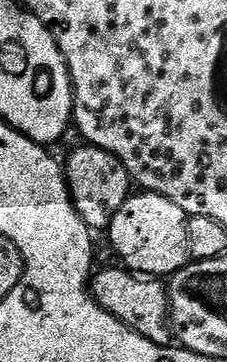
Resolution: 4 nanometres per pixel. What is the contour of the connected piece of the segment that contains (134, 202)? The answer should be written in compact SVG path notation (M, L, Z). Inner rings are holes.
M146 190L128 195L121 210L115 212L105 235L120 256L122 267L148 278L170 278L189 262L187 254L187 215L173 202Z

